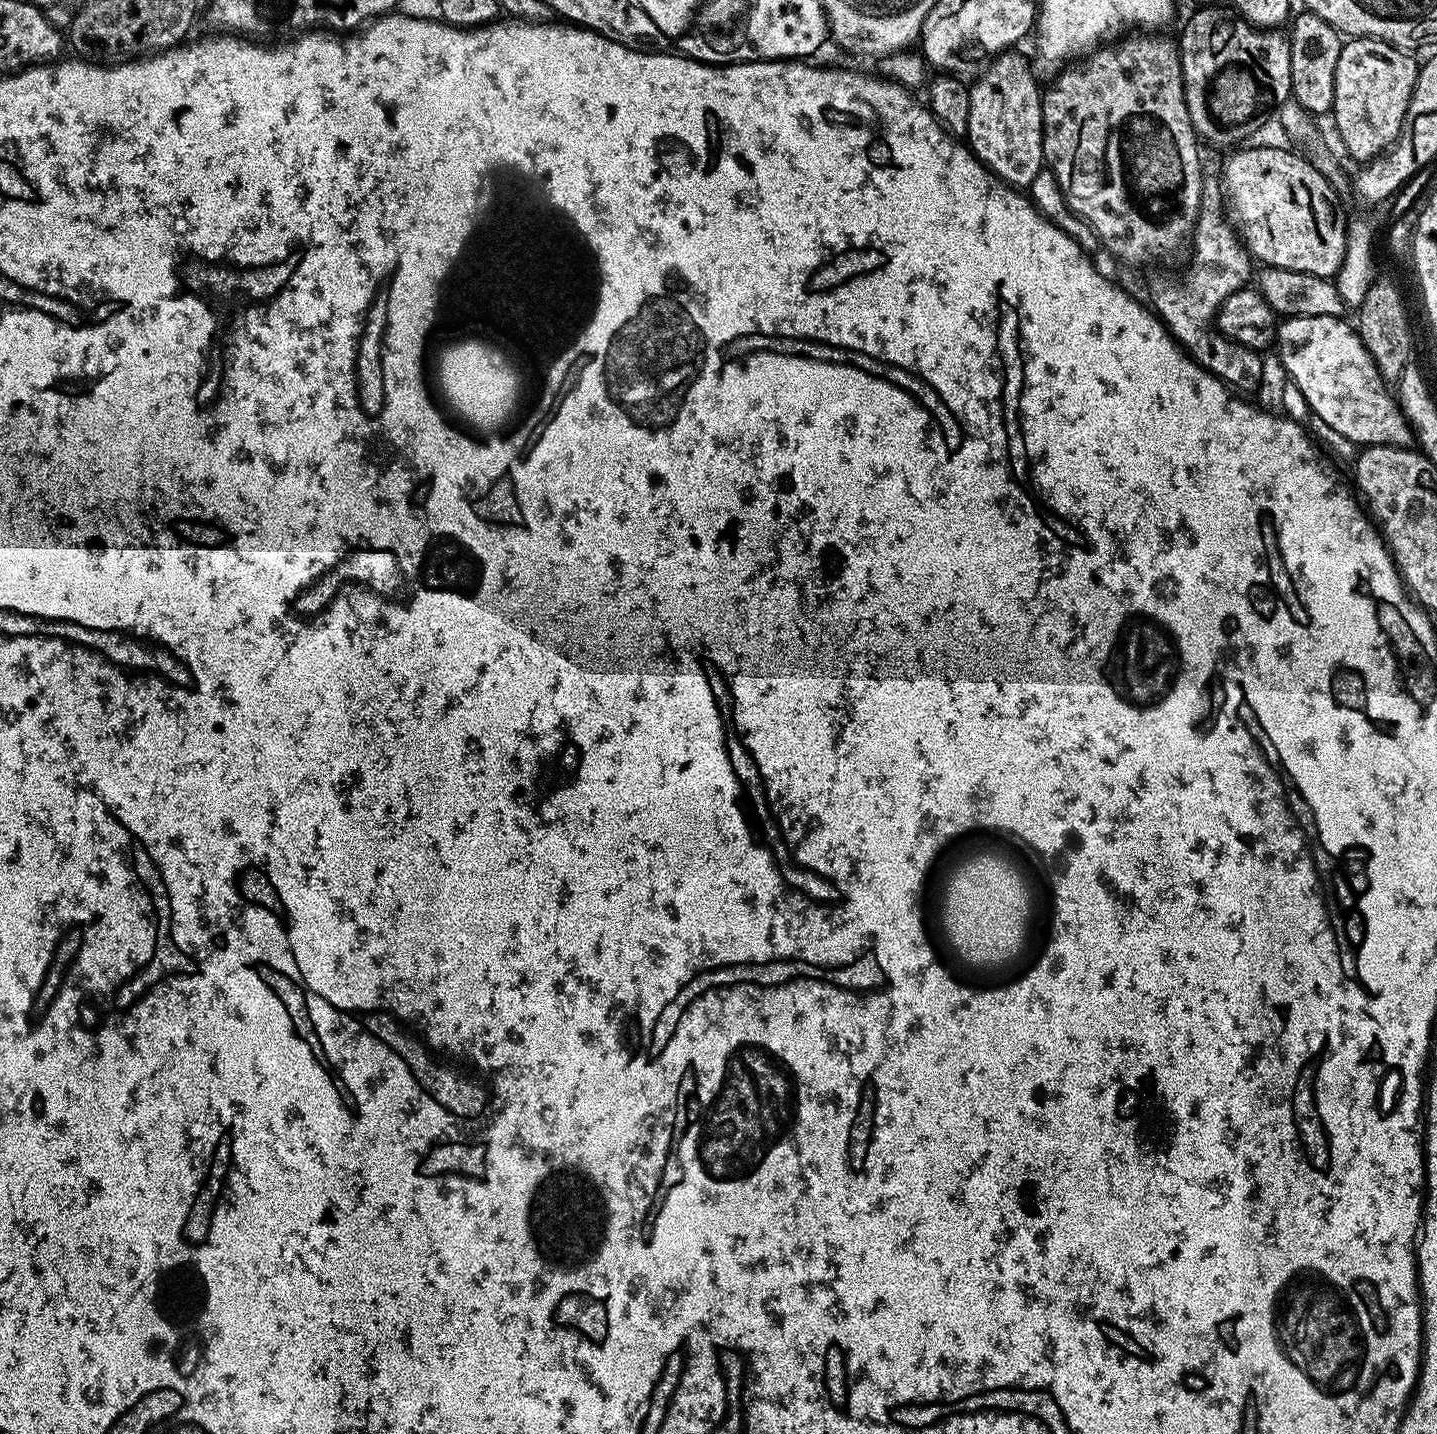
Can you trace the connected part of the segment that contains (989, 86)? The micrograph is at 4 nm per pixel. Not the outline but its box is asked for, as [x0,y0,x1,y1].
[967,50,1045,189]

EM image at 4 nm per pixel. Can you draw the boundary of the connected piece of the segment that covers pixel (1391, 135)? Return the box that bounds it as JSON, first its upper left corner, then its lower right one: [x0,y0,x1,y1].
[1330,38,1417,162]

